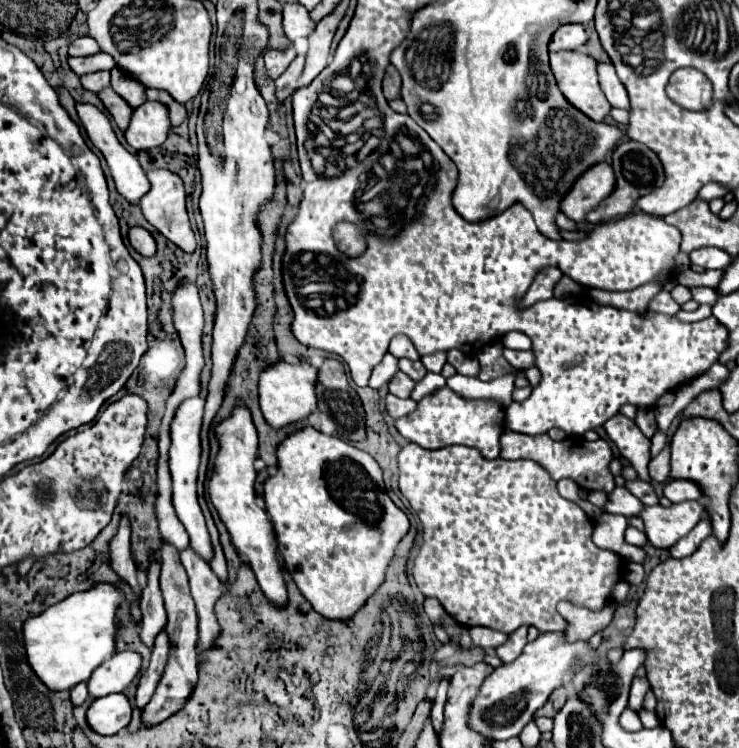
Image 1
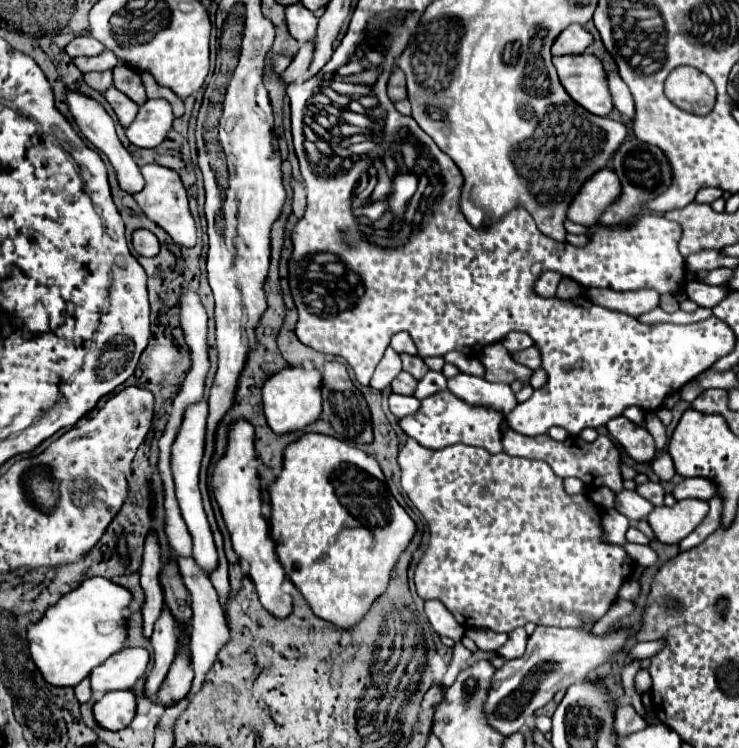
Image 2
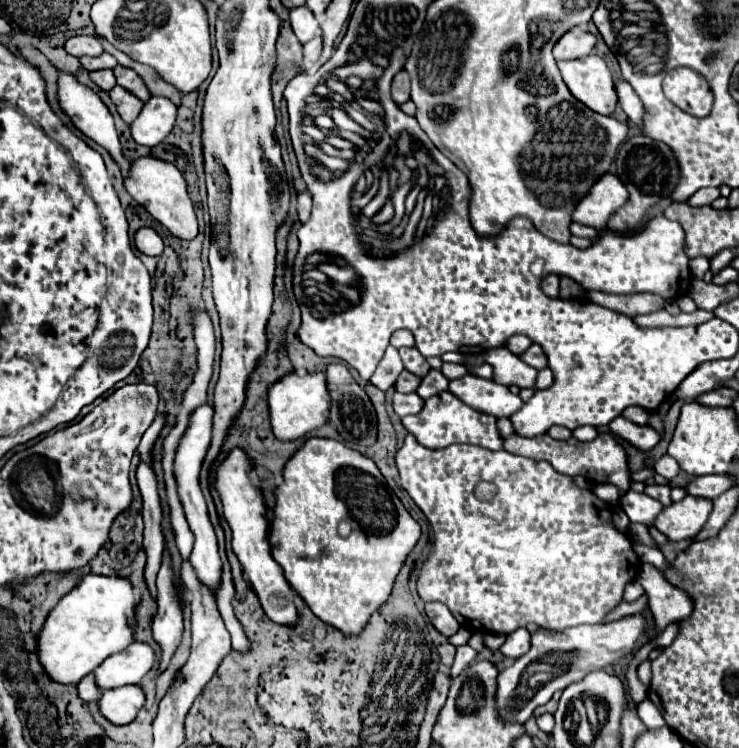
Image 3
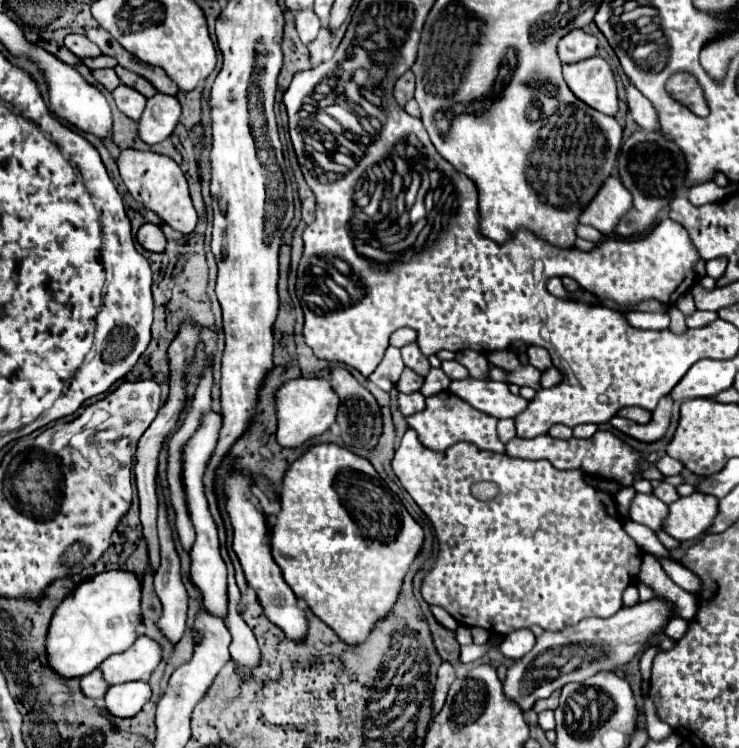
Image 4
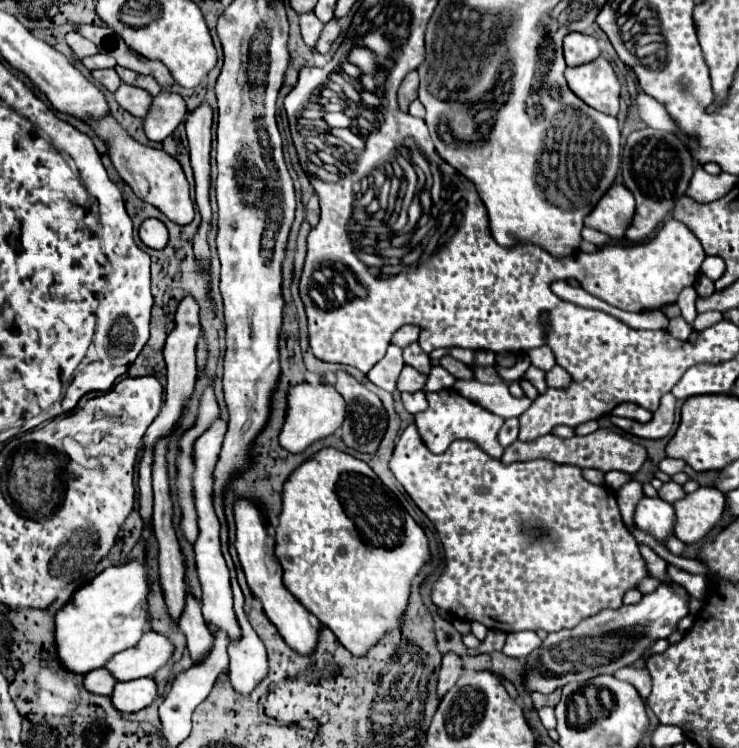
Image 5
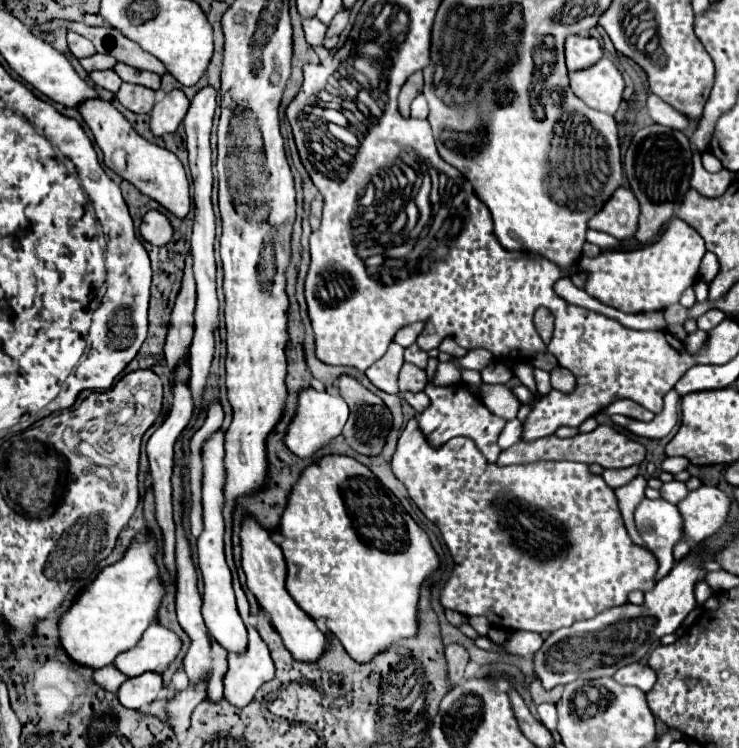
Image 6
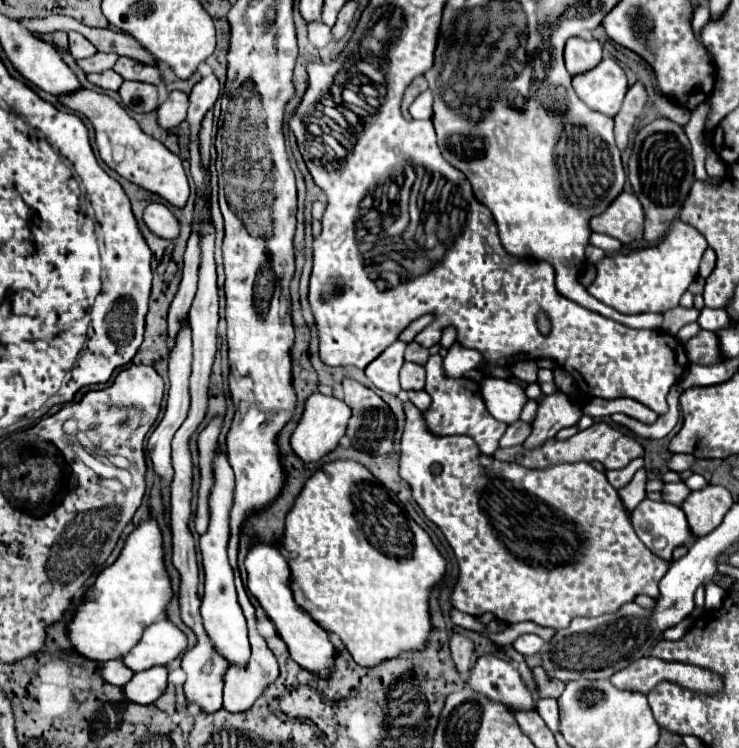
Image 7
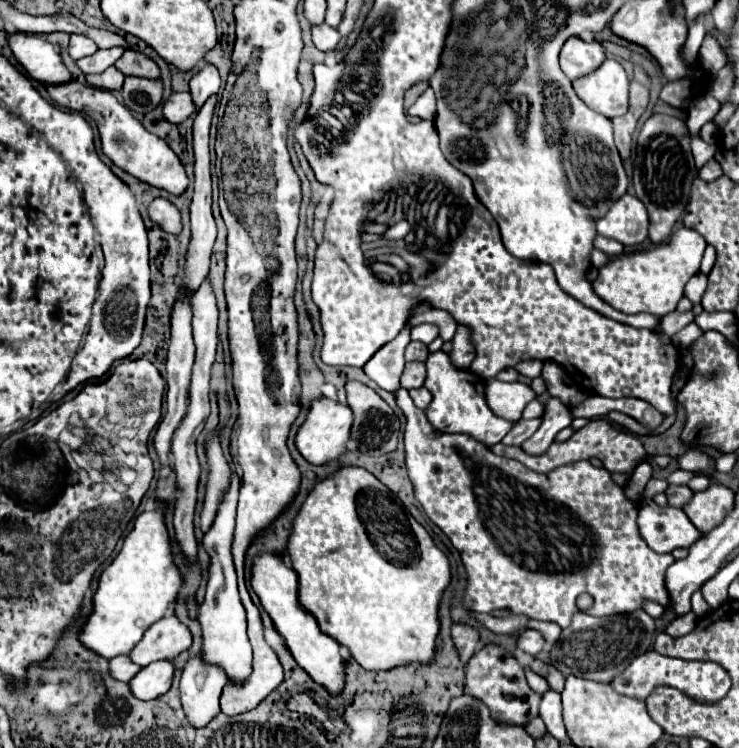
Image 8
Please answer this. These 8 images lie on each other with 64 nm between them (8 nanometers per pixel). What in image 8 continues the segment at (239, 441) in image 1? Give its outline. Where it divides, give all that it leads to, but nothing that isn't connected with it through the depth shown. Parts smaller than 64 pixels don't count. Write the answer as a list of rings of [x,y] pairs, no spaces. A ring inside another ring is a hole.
[[[262,554],[254,558],[252,566],[252,588],[260,598],[260,604],[264,610],[270,614],[276,630],[280,636],[286,640],[294,660],[302,670],[308,672],[308,676],[322,684],[330,696],[338,696],[344,690],[344,676],[346,676],[346,664],[350,656],[342,650],[342,646],[326,636],[320,628],[318,622],[298,600],[298,576],[292,568],[286,568],[286,562],[280,556],[274,554]]]

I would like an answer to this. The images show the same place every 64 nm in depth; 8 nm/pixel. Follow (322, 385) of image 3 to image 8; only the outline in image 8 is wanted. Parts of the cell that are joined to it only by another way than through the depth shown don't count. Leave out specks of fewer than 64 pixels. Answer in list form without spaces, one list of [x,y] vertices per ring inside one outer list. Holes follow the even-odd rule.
[[[328,398],[314,400],[310,406],[310,414],[308,414],[306,422],[302,424],[302,428],[296,434],[296,448],[310,464],[316,464],[316,466],[338,460],[340,456],[346,454],[346,442],[350,440],[352,420],[354,420],[352,410],[346,404],[338,404],[338,402],[328,400]]]

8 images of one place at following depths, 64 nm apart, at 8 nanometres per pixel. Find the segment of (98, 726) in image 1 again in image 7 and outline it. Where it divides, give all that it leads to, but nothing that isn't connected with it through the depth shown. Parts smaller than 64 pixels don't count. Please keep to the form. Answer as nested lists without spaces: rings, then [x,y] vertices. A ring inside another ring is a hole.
[[[156,666],[134,674],[132,680],[124,686],[124,694],[132,702],[152,704],[164,694],[166,686],[168,686],[168,670],[166,666]]]

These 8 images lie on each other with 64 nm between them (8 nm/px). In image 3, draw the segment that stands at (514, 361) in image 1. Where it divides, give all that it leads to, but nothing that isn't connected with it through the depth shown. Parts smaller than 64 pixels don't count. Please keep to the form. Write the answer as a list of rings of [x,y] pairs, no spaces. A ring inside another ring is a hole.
[[[532,344],[520,358],[522,358],[526,364],[530,364],[532,368],[536,368],[536,370],[542,370],[542,368],[548,366],[548,360],[546,360],[546,356],[544,356],[544,350],[542,350],[540,346],[536,346],[536,344]]]

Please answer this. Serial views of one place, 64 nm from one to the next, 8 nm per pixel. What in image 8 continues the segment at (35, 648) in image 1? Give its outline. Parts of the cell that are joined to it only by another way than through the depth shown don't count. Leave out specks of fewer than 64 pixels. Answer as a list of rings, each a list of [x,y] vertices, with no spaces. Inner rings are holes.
[[[160,502],[152,512],[142,512],[136,518],[132,532],[126,536],[120,554],[108,568],[104,568],[100,576],[100,584],[94,594],[94,612],[88,618],[80,640],[86,644],[86,648],[108,660],[120,654],[130,654],[142,640],[144,632],[154,622],[170,614],[172,604],[176,604],[178,592],[184,584],[180,568],[174,566],[172,540],[168,536],[164,516],[166,502]]]

